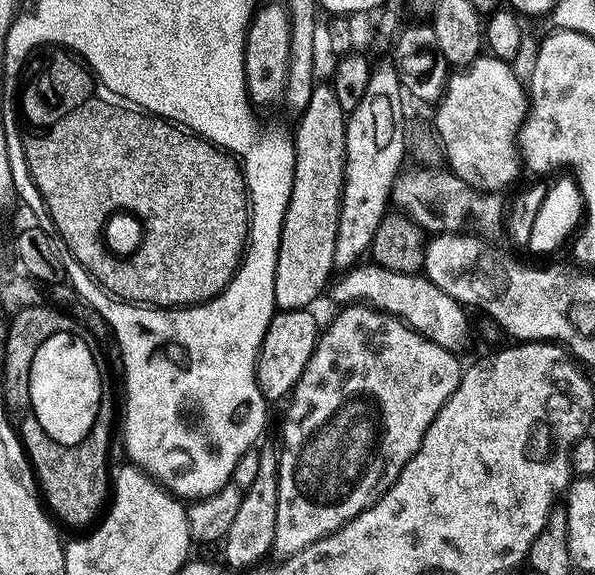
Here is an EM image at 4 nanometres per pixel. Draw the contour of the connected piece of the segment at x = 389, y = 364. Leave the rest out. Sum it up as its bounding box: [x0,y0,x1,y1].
[273,305,463,557]

